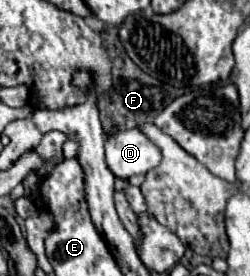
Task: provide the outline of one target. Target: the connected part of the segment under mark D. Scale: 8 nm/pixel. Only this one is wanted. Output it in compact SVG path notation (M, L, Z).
M139 126L111 136L105 142L105 156L107 166L119 178L145 174L161 162L161 150L149 142Z

